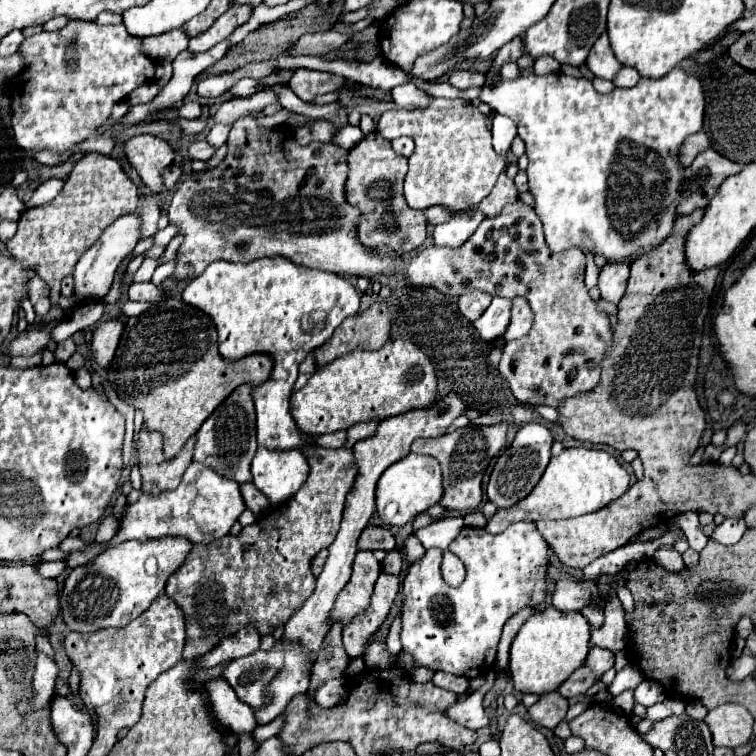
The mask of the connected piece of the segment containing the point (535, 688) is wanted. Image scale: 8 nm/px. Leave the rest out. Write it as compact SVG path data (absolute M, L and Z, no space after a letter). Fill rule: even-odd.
M548 606L534 612L520 632L516 634L510 648L510 674L514 688L528 694L546 694L558 690L558 686L580 666L590 650L592 626L580 612L560 612Z

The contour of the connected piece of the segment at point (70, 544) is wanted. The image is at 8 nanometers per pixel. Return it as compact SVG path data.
M68 536L68 538L60 544L60 550L64 550L64 552L76 552L76 550L84 550L86 546L88 546L88 544L84 544L80 536L76 536L76 538Z

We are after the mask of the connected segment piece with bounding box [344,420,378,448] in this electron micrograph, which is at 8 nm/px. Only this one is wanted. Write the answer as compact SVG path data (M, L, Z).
M374 420L374 422L358 422L358 424L350 426L350 428L346 430L346 444L344 444L344 448L352 448L354 442L372 436L372 434L376 432L376 426L378 426L376 420Z

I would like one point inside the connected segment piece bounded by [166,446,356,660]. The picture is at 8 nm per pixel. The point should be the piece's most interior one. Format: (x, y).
(261, 577)

